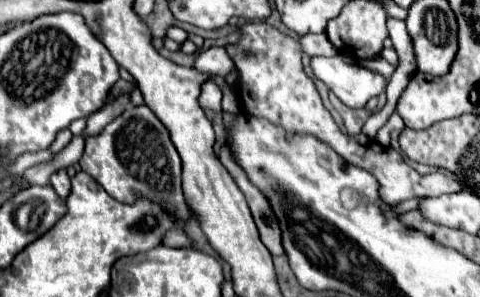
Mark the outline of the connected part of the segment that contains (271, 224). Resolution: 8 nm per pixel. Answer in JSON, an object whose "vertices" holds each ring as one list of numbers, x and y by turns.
{"vertices":[[221,147,221,163,231,173,237,187,243,191,243,195,247,199,247,205,251,209,251,215,255,219,255,225,259,229,263,245,269,249,271,255,283,255,285,251,283,251,283,245,281,245,279,221,275,219,275,215,273,215,267,199,263,197,263,193,255,185,249,183,243,169,233,161,233,155,231,155,231,151,227,147]]}

